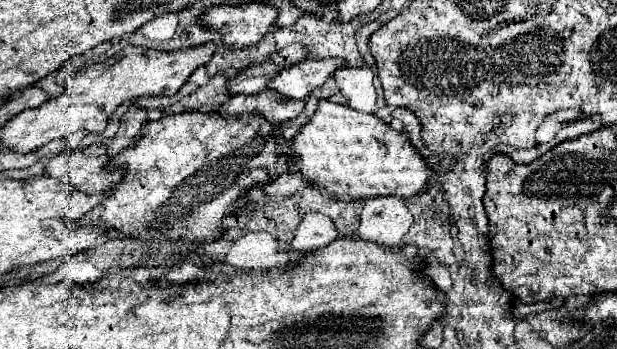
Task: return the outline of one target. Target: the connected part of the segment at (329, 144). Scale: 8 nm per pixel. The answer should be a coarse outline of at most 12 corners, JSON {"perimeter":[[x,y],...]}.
{"perimeter":[[328,100],[290,162],[348,200],[410,198],[432,170],[374,114]]}

